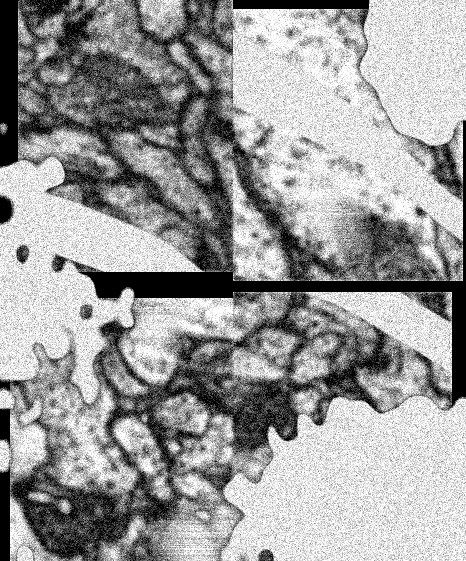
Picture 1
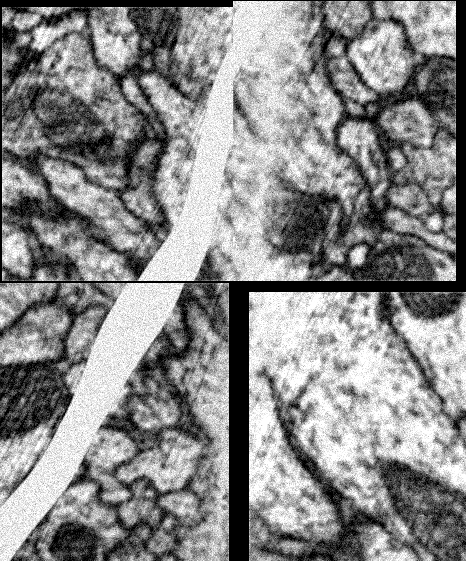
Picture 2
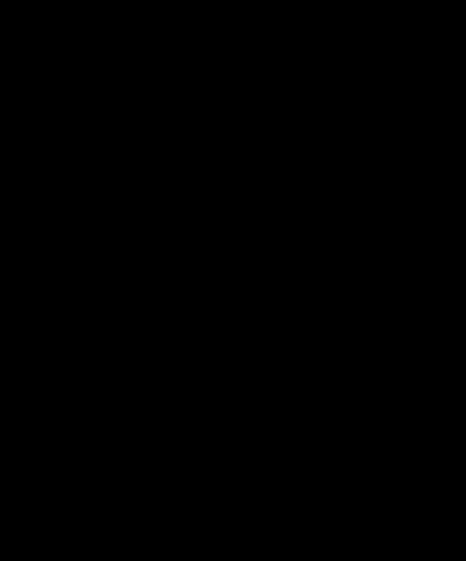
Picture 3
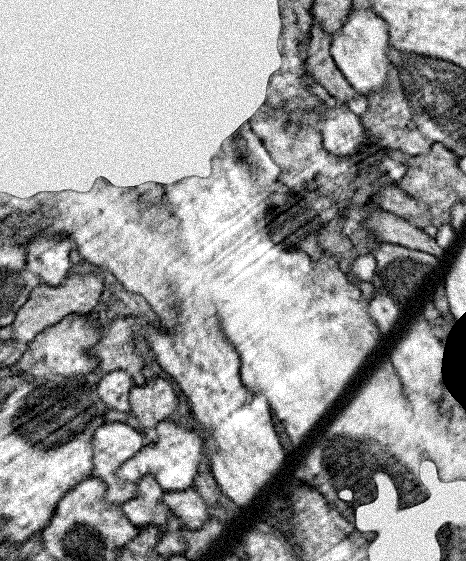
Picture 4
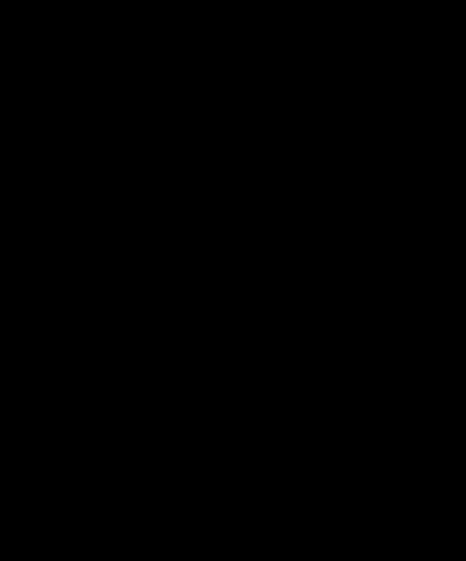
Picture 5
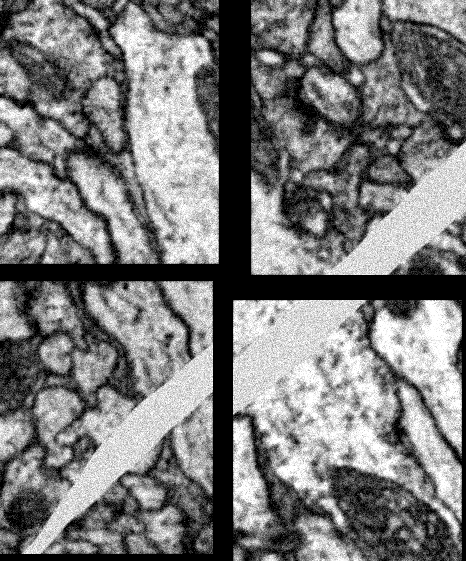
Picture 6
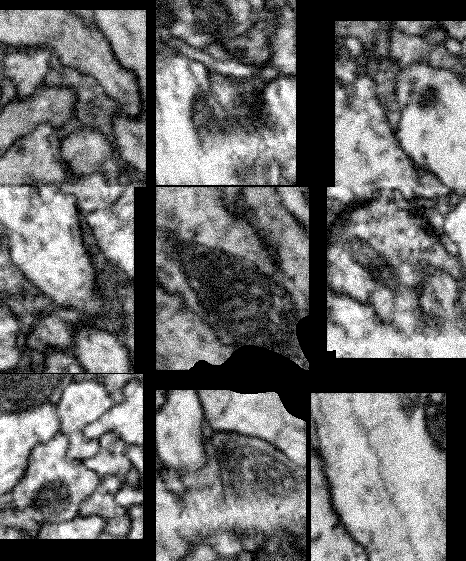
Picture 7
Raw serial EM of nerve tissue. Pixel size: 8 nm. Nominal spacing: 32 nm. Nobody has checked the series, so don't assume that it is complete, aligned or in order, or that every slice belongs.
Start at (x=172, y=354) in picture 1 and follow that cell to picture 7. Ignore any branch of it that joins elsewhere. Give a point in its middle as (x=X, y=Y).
(x=176, y=428)

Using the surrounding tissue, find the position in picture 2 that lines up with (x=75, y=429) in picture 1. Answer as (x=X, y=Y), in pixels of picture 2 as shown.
(x=303, y=137)

